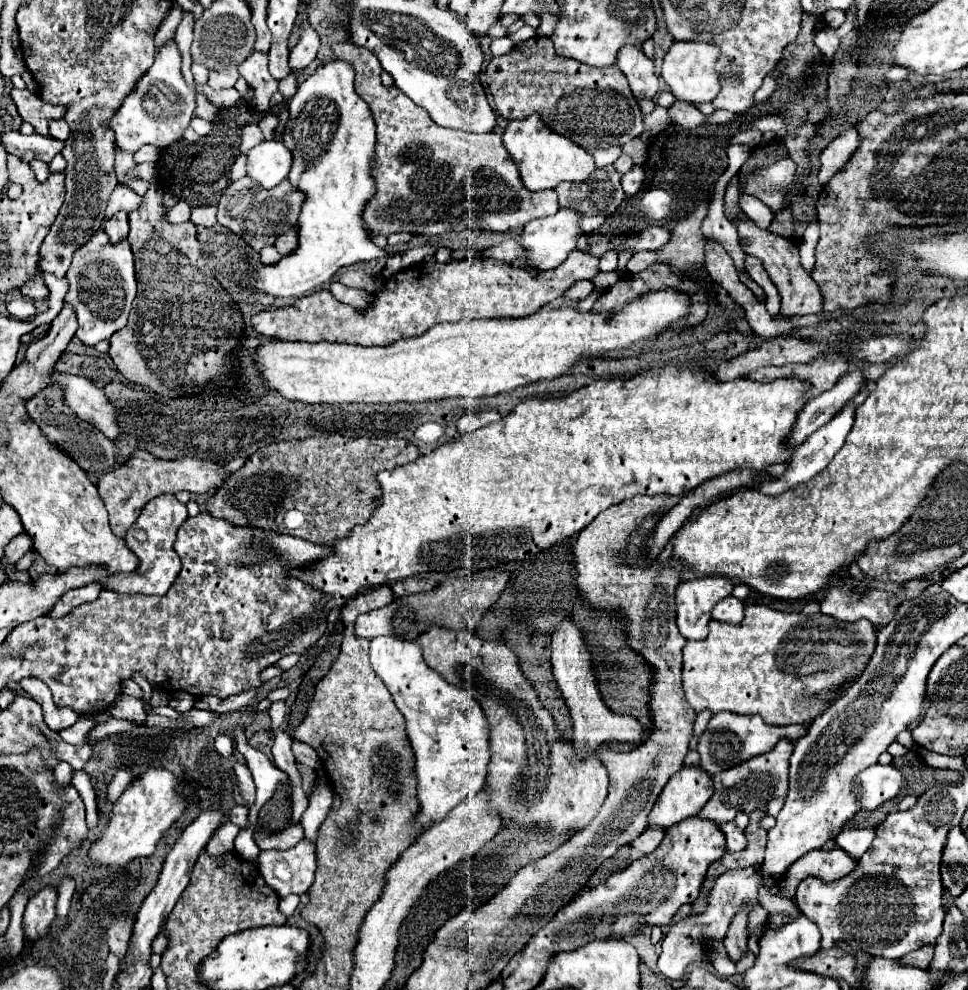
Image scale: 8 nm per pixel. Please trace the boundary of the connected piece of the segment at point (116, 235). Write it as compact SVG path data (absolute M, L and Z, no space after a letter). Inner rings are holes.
M120 211L114 218L110 218L106 222L106 228L104 232L108 234L110 238L110 244L118 244L122 240L128 238L128 230L130 230L128 213L125 211Z

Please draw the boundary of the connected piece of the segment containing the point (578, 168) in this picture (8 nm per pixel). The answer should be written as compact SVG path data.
M532 114L526 120L512 120L508 124L508 128L504 130L502 140L504 140L508 154L514 158L514 162L518 166L524 188L528 188L530 192L552 190L560 182L582 184L596 170L594 158L590 154L586 154L586 150L582 150L580 146L574 146L574 142L562 138L560 134L546 130L546 126L542 126L542 120L536 114Z

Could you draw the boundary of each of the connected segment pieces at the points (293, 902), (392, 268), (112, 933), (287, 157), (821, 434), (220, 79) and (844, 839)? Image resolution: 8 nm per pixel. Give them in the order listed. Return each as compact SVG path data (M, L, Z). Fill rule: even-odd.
M288 895L287 897L280 899L279 910L286 916L286 918L290 917L295 912L300 903L300 899L294 898L300 898L300 896Z
M396 254L396 256L388 256L386 258L386 264L384 264L384 274L388 274L388 278L390 276L394 276L396 272L400 272L402 270L402 262L400 262L402 258Z
M124 914L106 928L106 944L110 948L112 954L116 954L122 962L122 954L126 954L126 942L130 942L130 930L132 930L134 922L130 922L130 918Z
M282 140L260 142L248 152L248 176L254 178L262 188L274 188L282 182L292 168L292 152Z
M864 386L826 426L822 426L820 430L816 430L802 446L798 446L798 448L794 448L794 454L792 454L792 460L790 460L790 466L786 468L786 472L784 472L784 476L780 476L780 478L776 478L776 480L772 480L772 482L764 482L758 490L762 492L762 494L768 494L768 496L776 496L776 494L782 494L782 492L786 492L786 490L790 490L790 488L794 488L794 486L798 486L800 482L806 482L806 480L810 480L810 476L814 476L814 474L818 474L818 472L822 472L828 464L830 464L830 460L838 454L838 450L844 446L844 440L846 440L846 436L848 436L848 432L850 432L850 428L852 428L852 422L854 422L854 416L856 416L856 410L858 410L858 406L864 402L868 398L868 388Z
M226 66L226 70L210 70L208 72L208 86L214 90L224 90L224 88L232 88L236 84L236 80L240 78L238 66Z
M844 828L842 832L836 834L836 844L838 848L842 848L852 860L860 860L860 856L870 848L874 840L874 830L852 830L852 828Z

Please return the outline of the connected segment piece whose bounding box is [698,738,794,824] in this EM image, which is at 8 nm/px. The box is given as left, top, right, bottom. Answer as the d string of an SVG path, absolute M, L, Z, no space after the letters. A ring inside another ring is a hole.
M782 738L778 742L778 746L774 746L770 752L766 752L758 758L752 758L750 762L744 762L740 766L734 766L722 774L716 774L712 778L714 794L706 802L706 806L702 808L702 812L698 816L712 820L716 824L724 824L724 822L732 822L738 812L752 814L756 808L760 808L760 798L764 798L764 802L766 802L772 796L786 796L786 792L788 792L788 760L794 750L792 744L794 742L790 738ZM760 780L764 780L764 782L760 784ZM758 784L764 788L762 796L760 796Z

